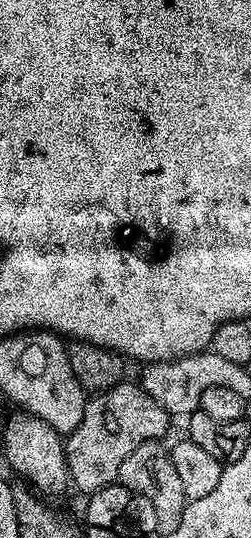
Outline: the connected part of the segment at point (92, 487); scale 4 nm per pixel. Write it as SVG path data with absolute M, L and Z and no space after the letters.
M121 382L104 392L95 393L82 414L82 422L78 422L74 431L67 433L64 456L68 459L68 475L71 483L73 485L76 483L77 490L84 492L83 494L94 493L113 483L119 477L122 462L126 454L130 454L130 450L134 450L147 440L160 440L168 432L170 417L164 407L149 392L144 391L139 383L128 383Z

